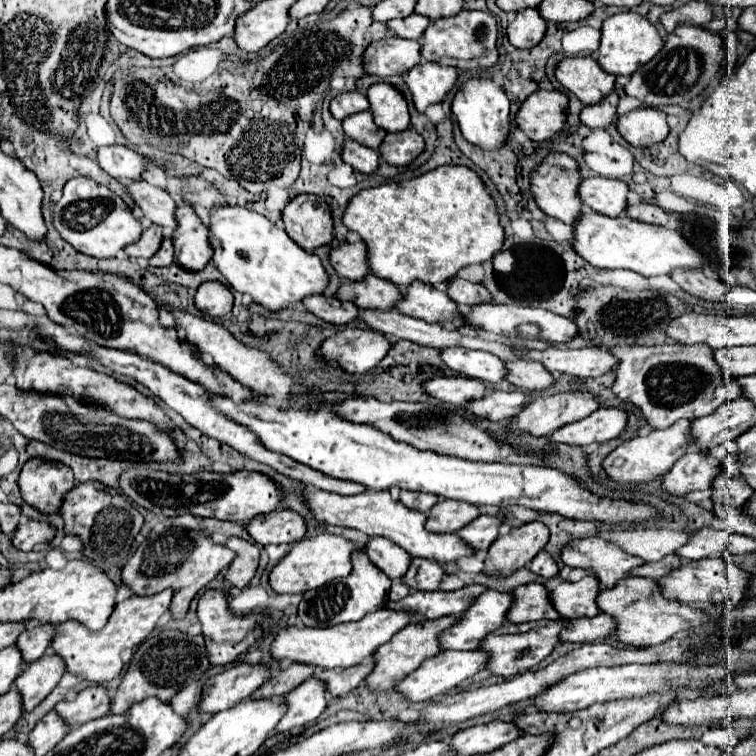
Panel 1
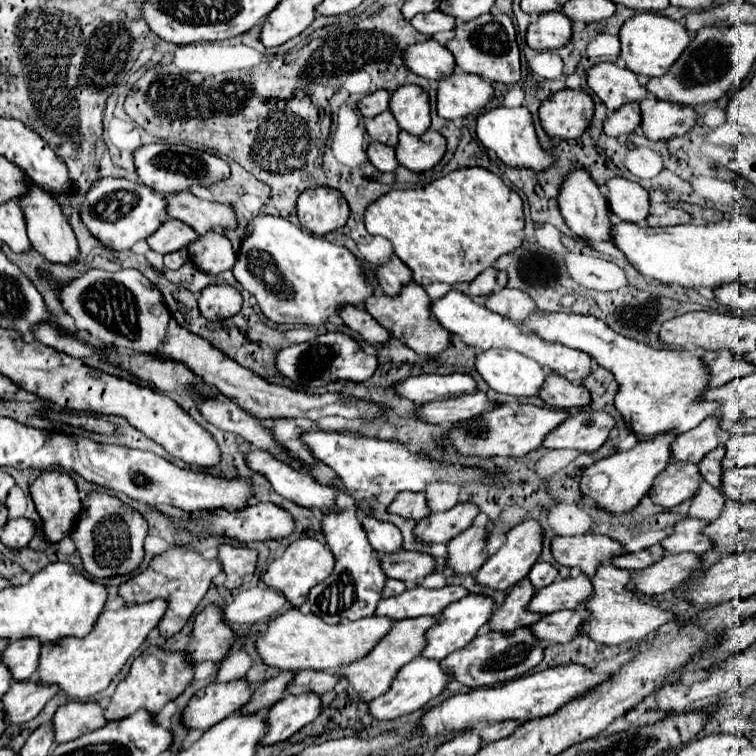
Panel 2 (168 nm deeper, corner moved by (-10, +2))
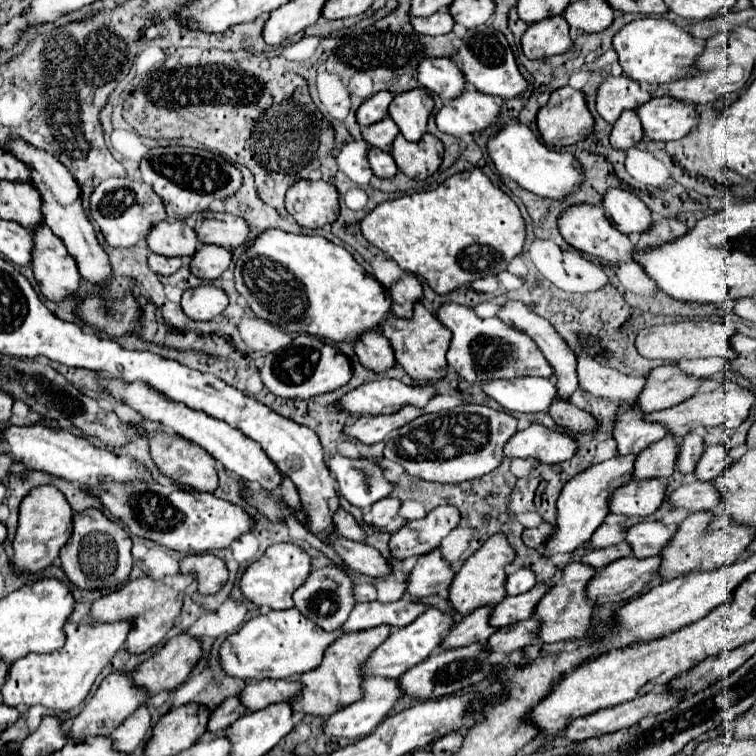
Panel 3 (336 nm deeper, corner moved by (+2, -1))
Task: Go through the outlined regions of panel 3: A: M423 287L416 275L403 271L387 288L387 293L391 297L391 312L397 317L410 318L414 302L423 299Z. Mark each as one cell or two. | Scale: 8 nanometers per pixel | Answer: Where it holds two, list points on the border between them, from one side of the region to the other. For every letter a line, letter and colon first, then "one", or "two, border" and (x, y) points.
A: one

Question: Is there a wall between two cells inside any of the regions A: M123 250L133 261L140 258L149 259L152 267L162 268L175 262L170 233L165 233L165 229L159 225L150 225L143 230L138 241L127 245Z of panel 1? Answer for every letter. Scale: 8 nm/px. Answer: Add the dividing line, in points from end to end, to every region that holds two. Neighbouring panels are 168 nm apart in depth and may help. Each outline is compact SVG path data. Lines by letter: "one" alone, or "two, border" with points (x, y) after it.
A: two, border (164, 232), (157, 250), (149, 260)

